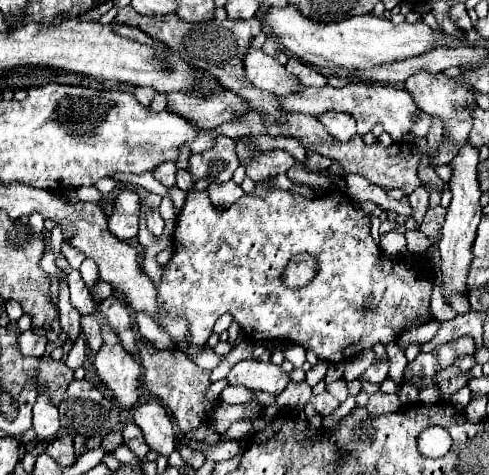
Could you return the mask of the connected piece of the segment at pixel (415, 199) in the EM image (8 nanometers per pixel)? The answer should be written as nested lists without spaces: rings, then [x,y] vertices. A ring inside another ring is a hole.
[[[418,187],[410,197],[408,197],[412,209],[414,209],[414,219],[416,219],[416,225],[422,223],[426,211],[428,211],[428,191],[424,187]]]

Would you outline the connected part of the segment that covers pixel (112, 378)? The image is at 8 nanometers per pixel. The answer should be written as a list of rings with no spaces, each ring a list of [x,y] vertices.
[[[102,323],[102,339],[104,345],[94,357],[94,367],[100,381],[112,391],[114,399],[122,407],[132,407],[138,399],[140,387],[140,365],[136,359],[122,347],[120,337],[108,323]]]

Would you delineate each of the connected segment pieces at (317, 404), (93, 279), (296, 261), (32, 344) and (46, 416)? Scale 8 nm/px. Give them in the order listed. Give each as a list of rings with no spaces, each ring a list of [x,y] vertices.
[[[324,391],[324,393],[320,393],[320,395],[314,395],[314,397],[310,399],[310,405],[312,405],[322,417],[326,417],[326,415],[330,415],[340,403],[338,403],[338,399],[336,399],[334,395],[330,395],[328,391]]]
[[[84,259],[82,265],[80,265],[80,273],[82,273],[82,279],[84,283],[88,285],[88,289],[92,289],[98,281],[100,281],[100,275],[98,275],[98,267],[92,259]]]
[[[300,253],[300,255],[292,257],[292,261],[288,261],[286,271],[282,275],[282,281],[286,283],[286,287],[298,289],[298,287],[308,285],[310,279],[314,279],[316,273],[318,273],[316,259],[308,253]]]
[[[24,331],[20,335],[20,351],[26,355],[26,357],[42,357],[46,353],[46,337],[44,335],[36,335],[34,331]]]
[[[46,391],[38,395],[38,401],[34,403],[34,431],[38,433],[38,439],[48,439],[56,435],[60,429],[58,409],[48,399]]]

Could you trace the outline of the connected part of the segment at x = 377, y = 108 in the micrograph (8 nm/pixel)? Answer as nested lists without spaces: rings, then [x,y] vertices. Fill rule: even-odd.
[[[348,83],[346,87],[304,87],[300,95],[294,95],[292,99],[280,99],[282,111],[292,113],[312,113],[322,115],[326,111],[342,111],[356,119],[357,133],[364,137],[376,123],[384,125],[384,131],[390,133],[392,141],[400,141],[412,127],[412,115],[418,111],[416,103],[412,101],[412,95],[406,89],[392,87],[392,85],[378,85],[378,83]]]

